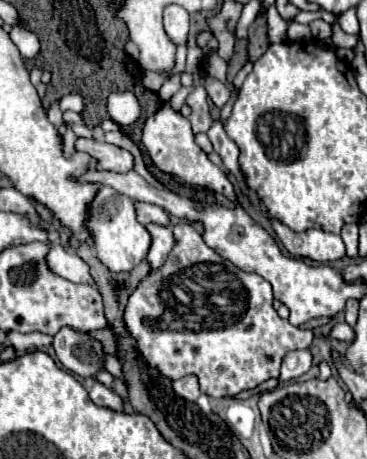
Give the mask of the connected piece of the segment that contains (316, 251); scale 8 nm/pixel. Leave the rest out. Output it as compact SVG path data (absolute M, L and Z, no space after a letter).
M268 216L268 220L278 240L296 258L310 258L314 262L334 262L346 254L344 242L338 234L330 234L320 228L294 232L288 226L284 226L278 218Z

